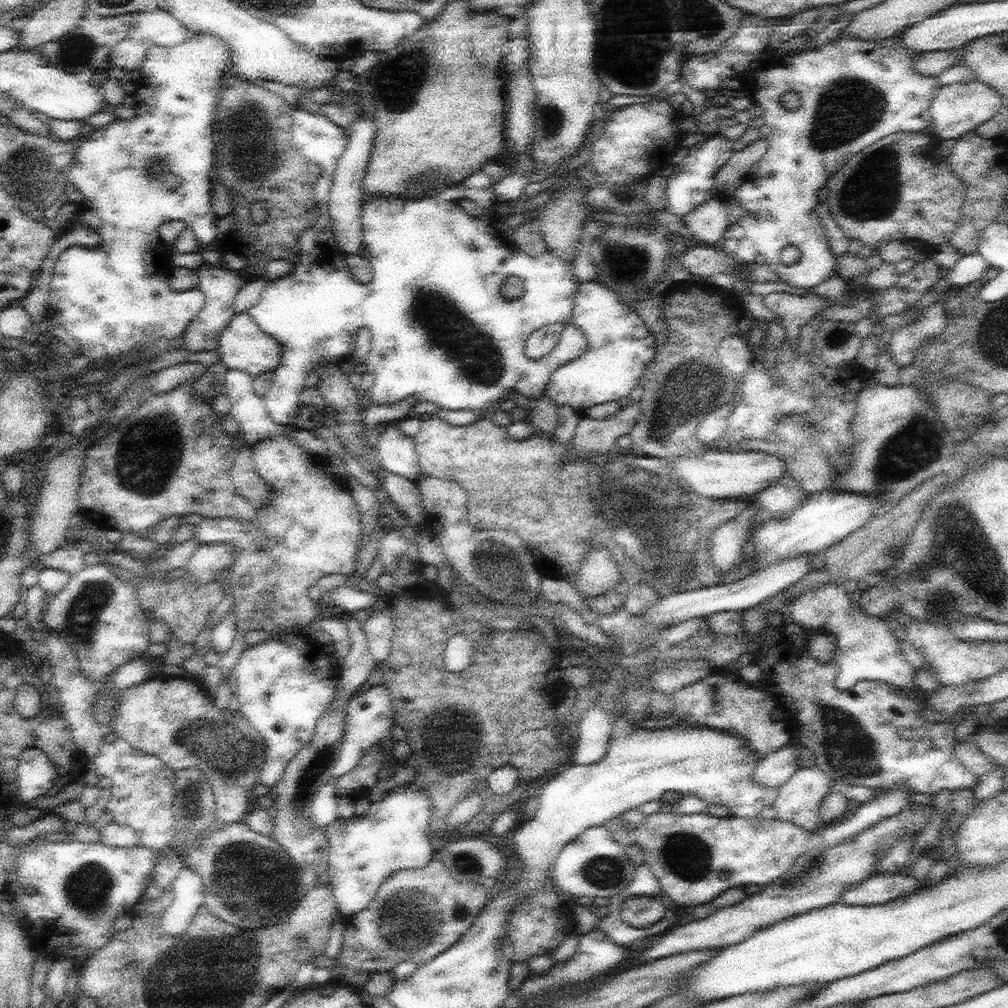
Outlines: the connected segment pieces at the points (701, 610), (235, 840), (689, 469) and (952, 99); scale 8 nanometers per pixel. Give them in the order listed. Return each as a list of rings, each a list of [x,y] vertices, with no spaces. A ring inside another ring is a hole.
[[[825,551],[805,552],[800,556],[771,564],[768,568],[761,568],[738,581],[665,596],[664,598],[660,598],[654,606],[651,606],[647,612],[643,612],[640,616],[651,623],[665,622],[676,624],[689,618],[713,615],[726,610],[748,610],[748,608],[756,606],[764,599],[774,596],[777,592],[786,590],[786,588],[791,587],[797,580],[806,576],[812,570],[811,566],[813,564],[811,564],[811,558],[814,555],[820,554],[825,554]]]
[[[244,819],[232,822],[221,829],[213,828],[183,853],[185,865],[202,877],[204,882],[204,905],[211,913],[242,929],[256,930],[258,927],[272,926],[285,919],[299,900],[308,893],[310,886],[302,882],[304,872],[290,858],[272,835],[254,832]]]
[[[707,450],[703,456],[672,460],[673,471],[684,479],[694,492],[706,498],[736,498],[761,492],[791,472],[787,462],[775,453],[742,450]]]
[[[958,82],[942,86],[930,105],[932,124],[931,131],[941,141],[955,142],[967,132],[975,130],[987,120],[994,118],[1004,104],[1002,95],[985,82]]]

